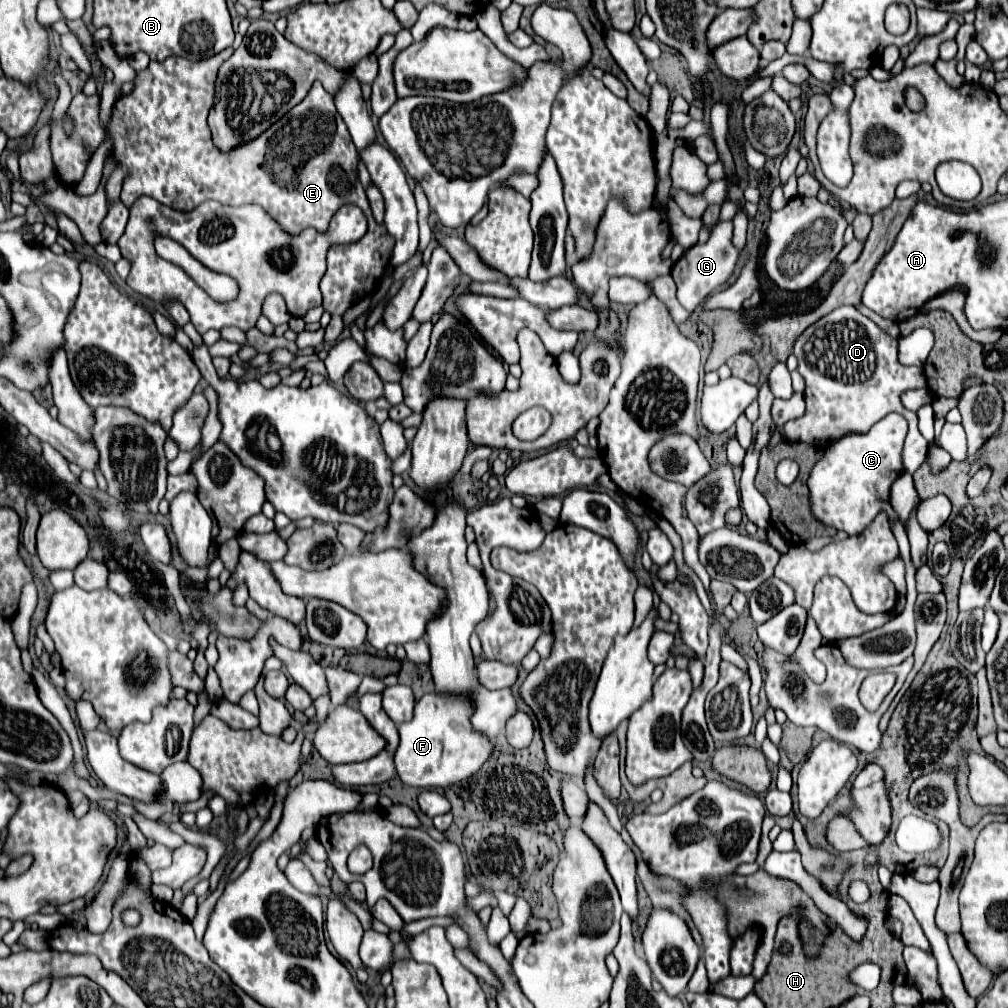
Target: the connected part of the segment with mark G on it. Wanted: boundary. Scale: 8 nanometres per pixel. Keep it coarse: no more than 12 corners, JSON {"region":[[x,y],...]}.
{"region":[[732,220],[672,266],[678,300],[694,312],[734,274],[742,250]]}

